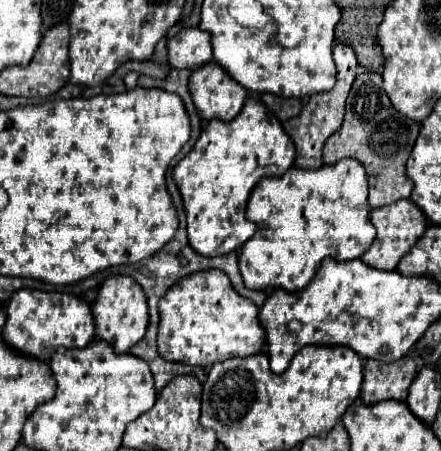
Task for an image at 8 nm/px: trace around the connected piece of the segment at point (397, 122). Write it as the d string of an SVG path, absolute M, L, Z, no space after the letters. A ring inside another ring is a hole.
M363 70L357 74L347 98L347 112L341 130L327 138L323 146L323 164L333 164L341 158L357 158L369 178L369 206L381 208L401 198L409 198L413 182L405 174L405 162L411 156L419 134L419 124L393 108L385 90L383 78L377 72Z

